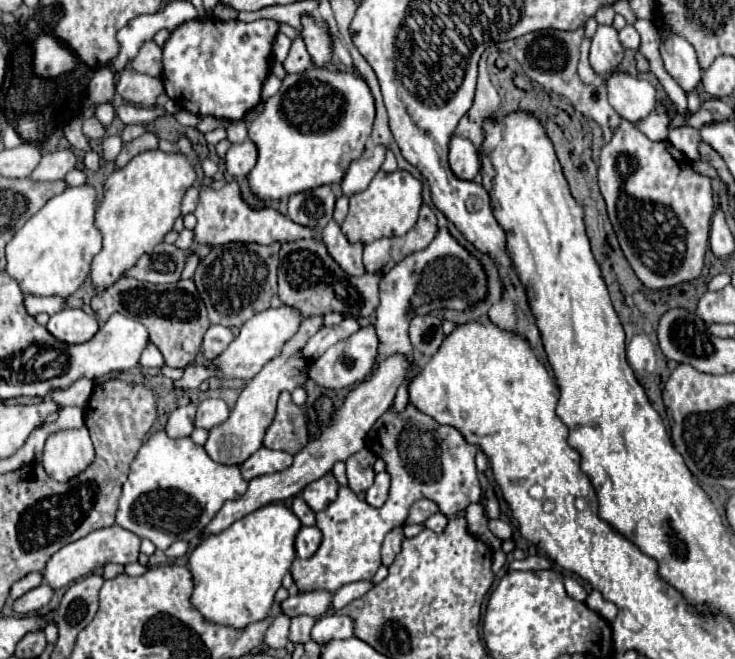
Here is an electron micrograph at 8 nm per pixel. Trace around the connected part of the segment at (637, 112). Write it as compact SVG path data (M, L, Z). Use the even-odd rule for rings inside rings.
M611 74L607 78L607 92L611 106L623 120L629 122L647 118L657 106L655 88L647 80L633 78L629 74Z

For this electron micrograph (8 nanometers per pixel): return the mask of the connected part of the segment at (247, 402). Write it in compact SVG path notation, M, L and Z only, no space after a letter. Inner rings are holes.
M311 316L305 318L299 326L299 330L295 332L295 336L291 340L285 342L283 350L279 356L275 356L273 360L269 360L259 374L255 374L243 388L243 392L239 394L239 400L235 404L235 408L231 410L229 418L215 426L213 430L209 430L209 438L205 442L205 450L207 454L219 462L219 464L227 464L227 466L239 466L241 462L245 462L253 452L257 452L261 448L263 436L271 424L271 420L275 418L275 408L277 408L277 398L279 392L287 390L293 392L297 386L305 384L307 380L307 364L303 364L303 360L299 360L299 352L303 348L303 344L307 344L307 340L323 326L323 318L321 316Z

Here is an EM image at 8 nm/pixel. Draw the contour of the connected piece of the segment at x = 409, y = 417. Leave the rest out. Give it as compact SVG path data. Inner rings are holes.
M407 404L403 412L389 408L375 424L367 448L383 458L387 474L391 476L389 498L381 508L371 508L354 492L339 490L335 502L317 514L317 528L323 532L319 550L307 558L295 558L291 566L293 582L299 592L327 590L335 594L343 584L357 580L371 580L381 566L381 542L387 532L405 524L409 506L421 498L437 502L441 514L457 516L473 502L481 500L481 484L475 470L477 448L467 444L463 436L445 424L437 424L431 416Z

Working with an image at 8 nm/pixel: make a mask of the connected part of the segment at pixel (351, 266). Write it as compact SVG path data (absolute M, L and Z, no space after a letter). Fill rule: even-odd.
M331 220L331 224L327 224L327 228L323 228L321 240L327 246L329 256L347 274L351 274L351 276L363 276L365 274L365 268L363 268L363 262L361 262L363 246L361 244L349 244L335 220Z

